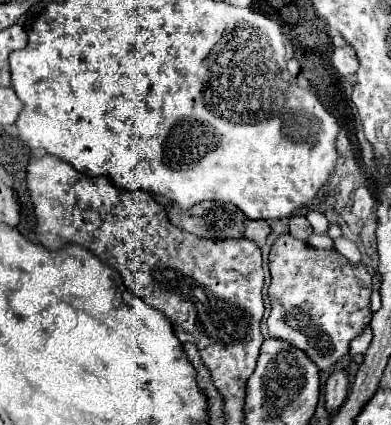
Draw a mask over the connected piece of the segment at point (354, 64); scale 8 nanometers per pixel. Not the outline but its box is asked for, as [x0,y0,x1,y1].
[332,47,360,77]

